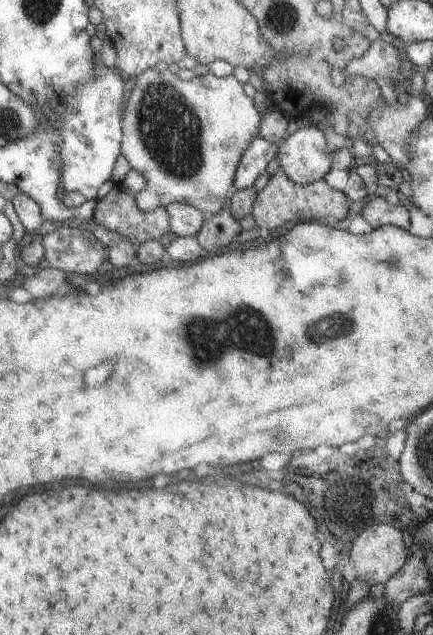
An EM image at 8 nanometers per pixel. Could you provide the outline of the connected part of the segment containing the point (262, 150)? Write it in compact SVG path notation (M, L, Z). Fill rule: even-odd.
M255 136L241 154L231 190L237 191L252 186L277 153L277 145Z

